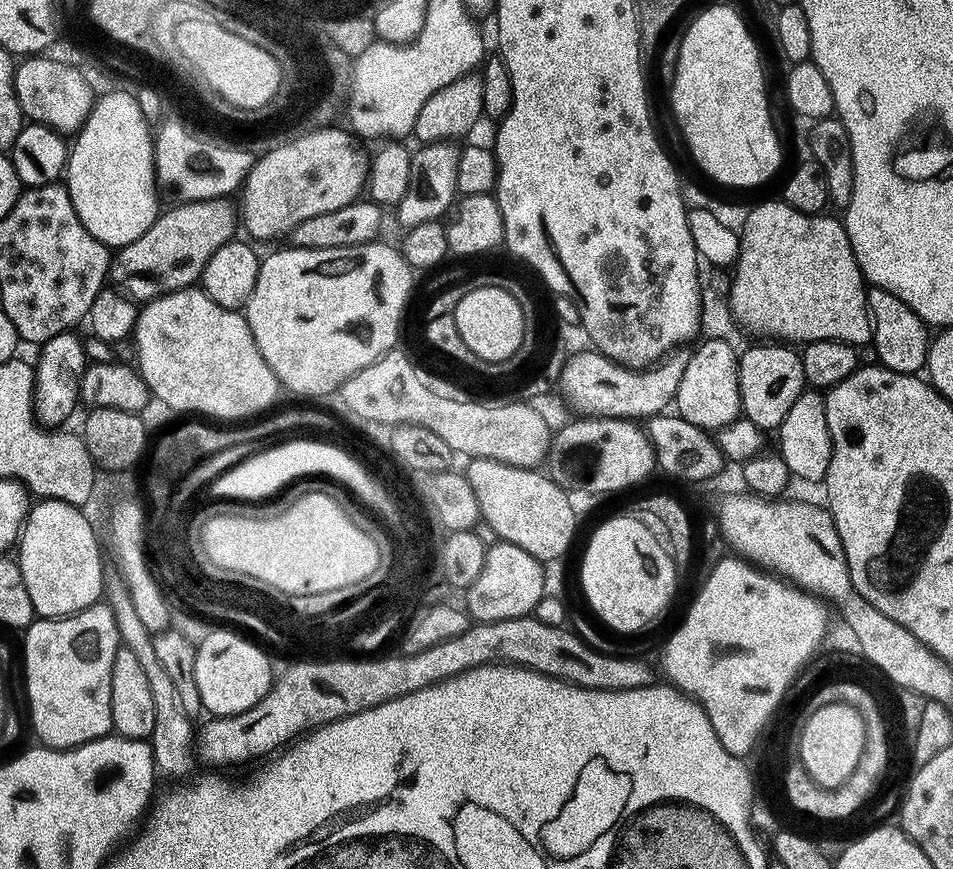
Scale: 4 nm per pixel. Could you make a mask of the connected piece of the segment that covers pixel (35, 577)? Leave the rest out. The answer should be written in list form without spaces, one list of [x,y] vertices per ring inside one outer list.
[[[45,500],[33,503],[28,509],[28,518],[20,529],[18,559],[22,570],[22,582],[26,582],[26,594],[30,594],[32,611],[40,618],[72,616],[86,610],[105,595],[104,556],[100,553],[100,540],[92,524],[83,516],[81,509],[61,500]]]

